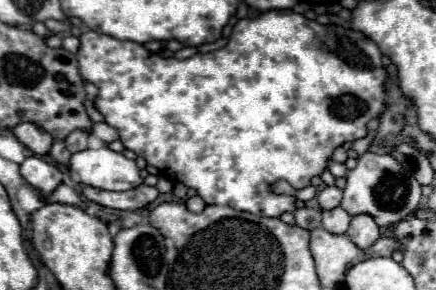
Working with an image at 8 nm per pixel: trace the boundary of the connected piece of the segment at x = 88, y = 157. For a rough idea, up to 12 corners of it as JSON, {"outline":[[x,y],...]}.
{"outline":[[107,146],[73,154],[69,170],[99,190],[143,184],[135,160]]}

